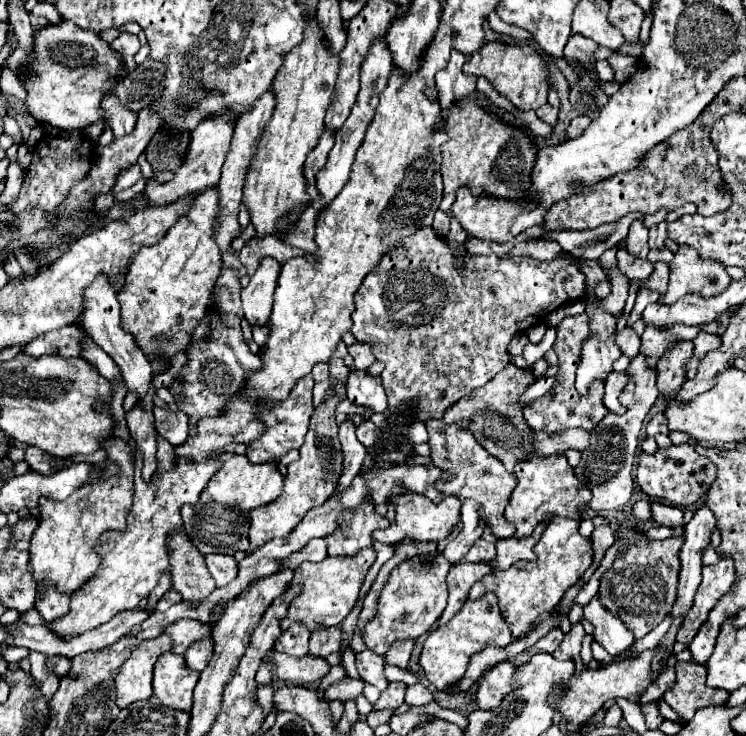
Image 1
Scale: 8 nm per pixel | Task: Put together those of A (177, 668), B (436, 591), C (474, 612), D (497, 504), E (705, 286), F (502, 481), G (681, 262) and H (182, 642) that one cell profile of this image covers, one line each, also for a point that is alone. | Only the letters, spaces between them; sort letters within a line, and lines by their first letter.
A
B
C
D F
E G
H

